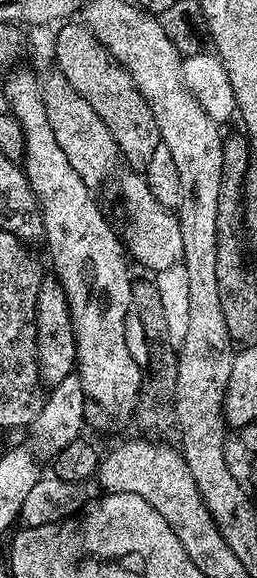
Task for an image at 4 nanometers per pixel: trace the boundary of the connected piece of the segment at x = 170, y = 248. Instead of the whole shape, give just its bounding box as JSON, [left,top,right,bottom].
[122,172,182,272]

